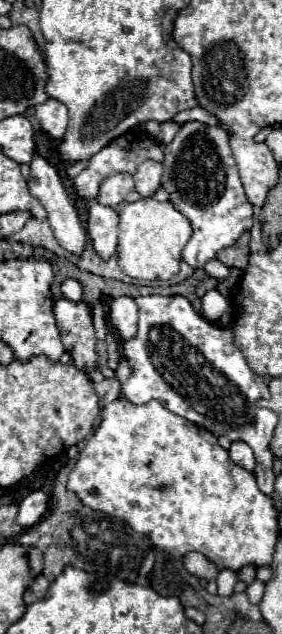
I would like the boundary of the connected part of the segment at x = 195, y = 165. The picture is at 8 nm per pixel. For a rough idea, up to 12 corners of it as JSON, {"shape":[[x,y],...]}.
{"shape":[[187,122],[161,184],[203,268],[253,226],[219,126]]}

